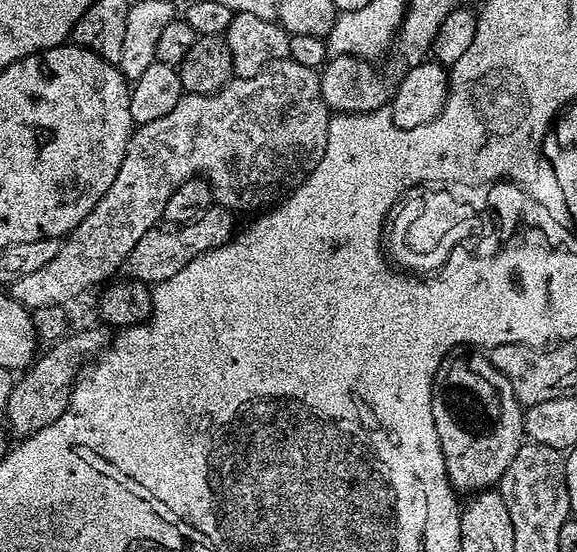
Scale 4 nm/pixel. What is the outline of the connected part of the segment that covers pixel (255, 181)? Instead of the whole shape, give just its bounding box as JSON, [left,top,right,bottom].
[172,58,331,213]

